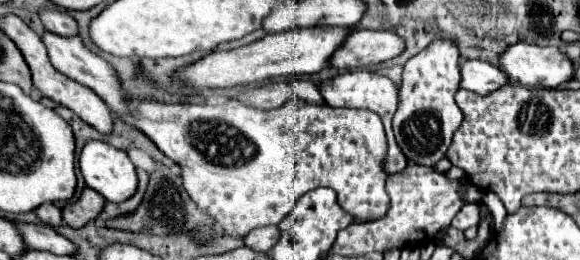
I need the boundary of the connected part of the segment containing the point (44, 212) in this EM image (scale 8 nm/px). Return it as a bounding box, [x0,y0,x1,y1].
[34,204,62,226]

